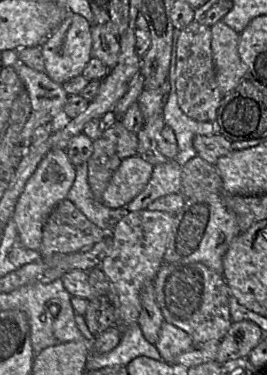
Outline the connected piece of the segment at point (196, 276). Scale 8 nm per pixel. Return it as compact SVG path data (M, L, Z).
M163 262L152 279L156 302L164 322L185 331L194 343L222 340L229 330L230 290L223 276L202 263Z

